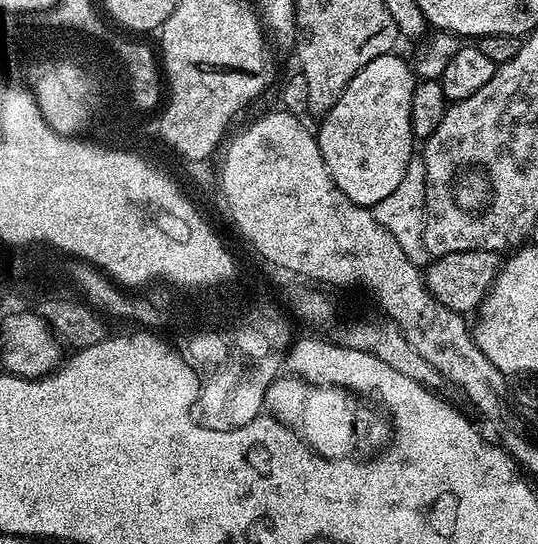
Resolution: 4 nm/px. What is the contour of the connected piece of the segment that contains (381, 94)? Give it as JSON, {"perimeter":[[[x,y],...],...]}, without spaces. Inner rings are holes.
{"perimeter":[[[392,52],[365,64],[332,110],[322,115],[317,132],[320,154],[337,188],[354,204],[368,208],[397,188],[413,157],[411,101],[417,79],[408,59],[397,55]]]}

